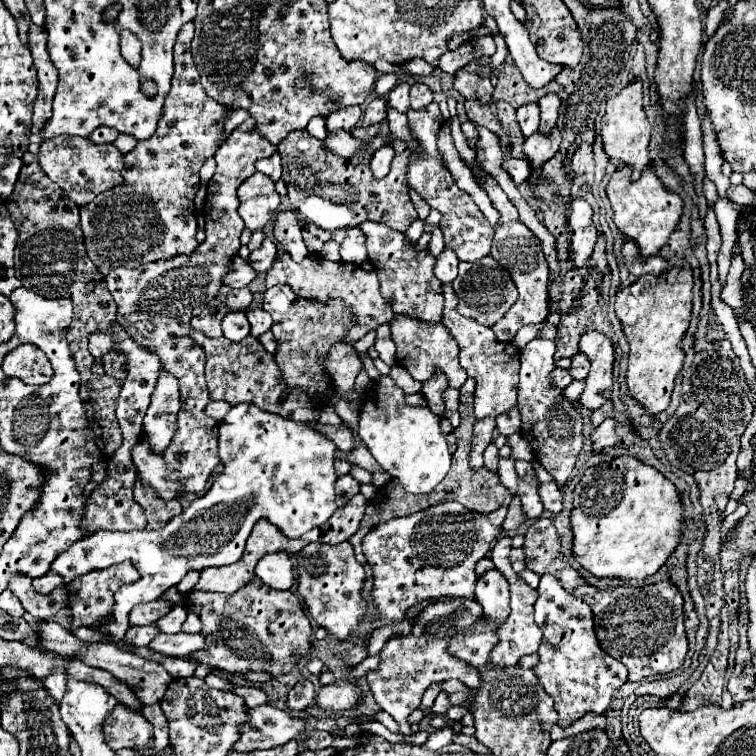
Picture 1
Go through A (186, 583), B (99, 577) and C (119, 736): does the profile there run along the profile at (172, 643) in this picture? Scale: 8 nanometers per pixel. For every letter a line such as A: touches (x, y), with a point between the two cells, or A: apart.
A: apart
B: apart
C: apart

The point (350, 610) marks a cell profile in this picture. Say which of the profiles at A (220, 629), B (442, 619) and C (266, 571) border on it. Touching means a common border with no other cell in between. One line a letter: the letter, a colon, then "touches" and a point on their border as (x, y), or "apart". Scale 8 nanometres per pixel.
A: touches (303, 605)
B: apart
C: touches (295, 576)

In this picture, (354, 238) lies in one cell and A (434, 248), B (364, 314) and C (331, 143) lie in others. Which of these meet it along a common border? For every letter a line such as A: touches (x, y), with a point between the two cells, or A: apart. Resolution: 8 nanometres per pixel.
A: apart
B: touches (350, 262)
C: apart

